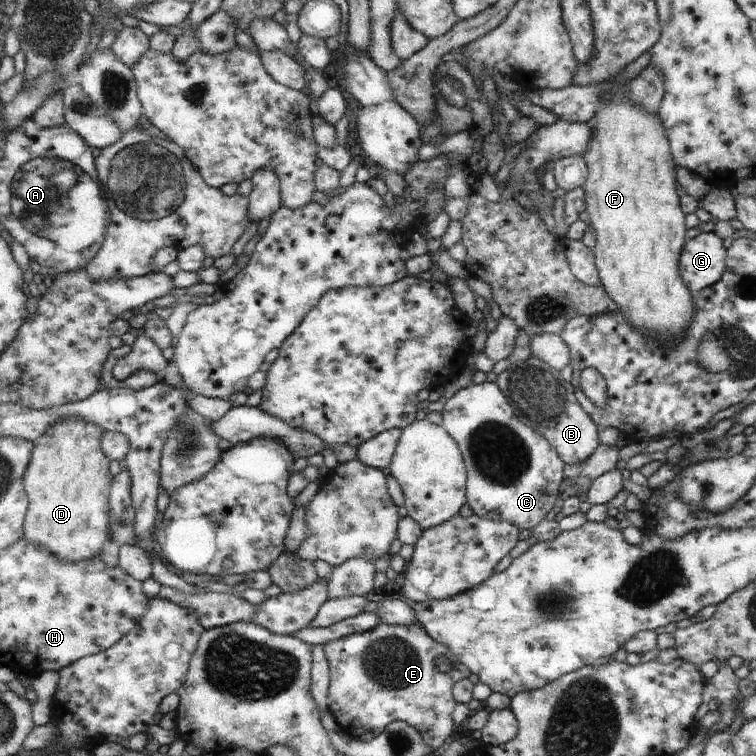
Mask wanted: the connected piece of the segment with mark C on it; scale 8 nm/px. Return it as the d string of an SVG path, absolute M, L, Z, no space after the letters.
M487 381L471 384L458 391L445 402L441 414L443 418L441 425L457 444L460 444L465 457L464 461L468 468L466 497L473 514L492 517L493 520L497 518L506 520L521 530L531 529L539 524L545 518L545 514L555 506L559 498L559 484L564 479L562 475L564 462L557 456L547 439L536 429L532 429L529 423L522 422L501 389L497 388L495 383Z

